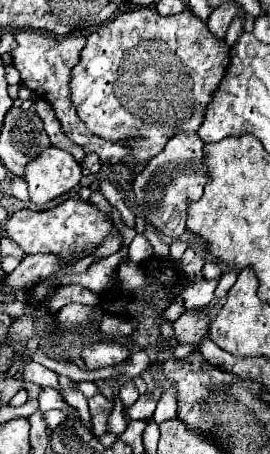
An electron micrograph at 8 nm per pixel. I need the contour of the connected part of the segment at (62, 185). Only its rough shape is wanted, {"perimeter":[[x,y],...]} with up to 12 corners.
{"perimeter":[[50,147],[26,167],[28,193],[44,205],[72,191],[82,167]]}

